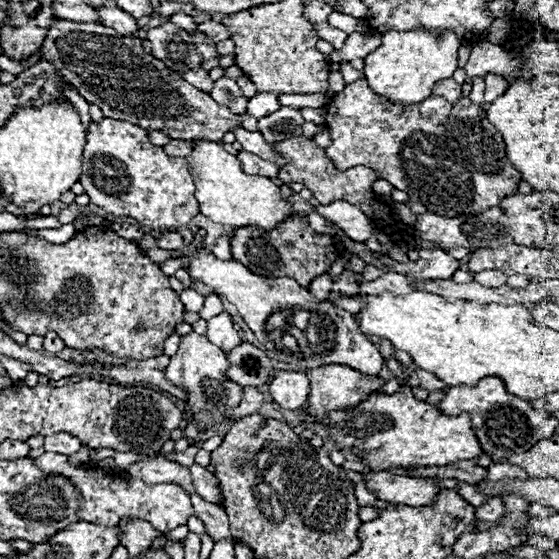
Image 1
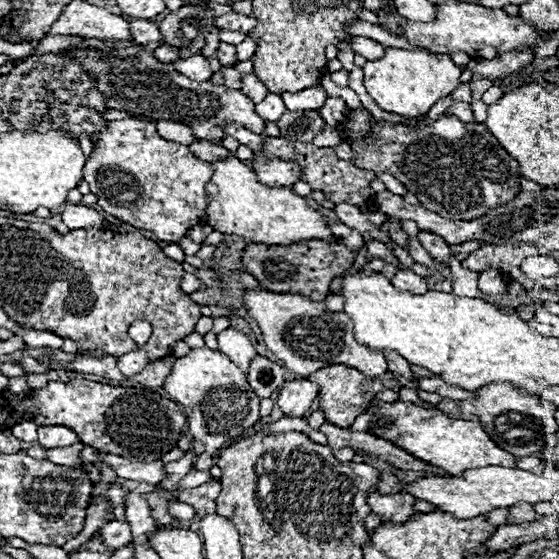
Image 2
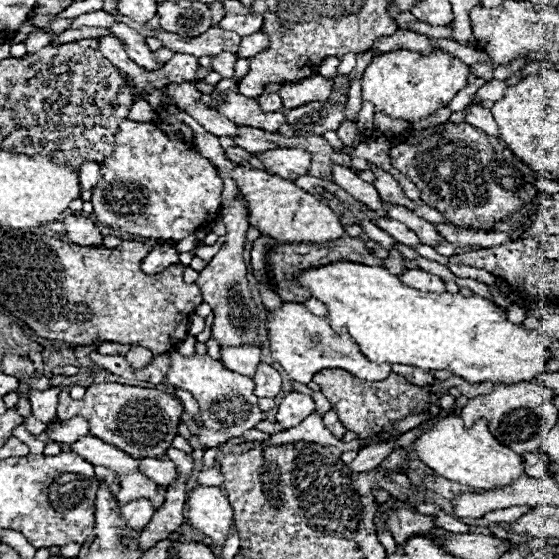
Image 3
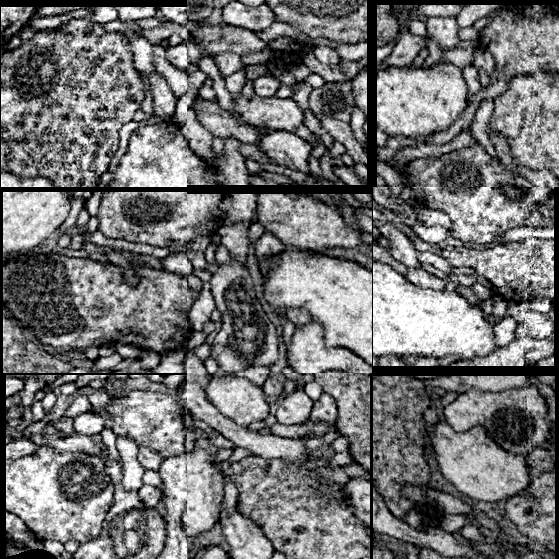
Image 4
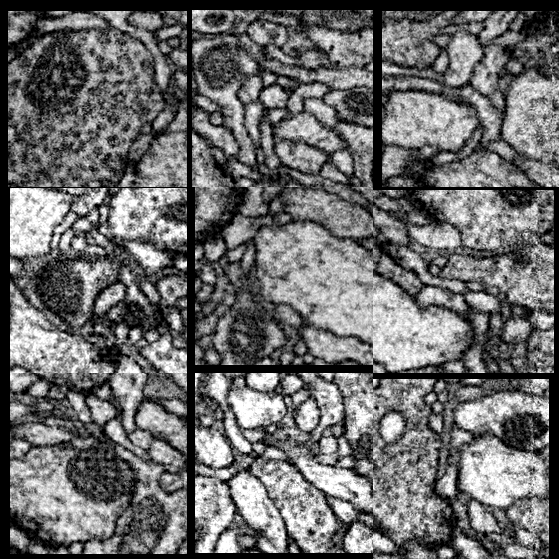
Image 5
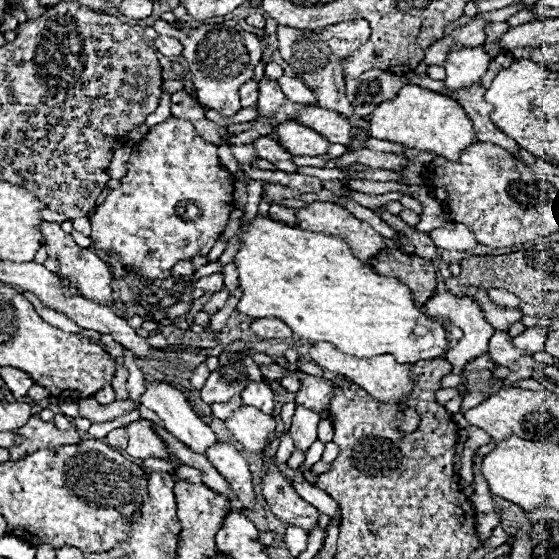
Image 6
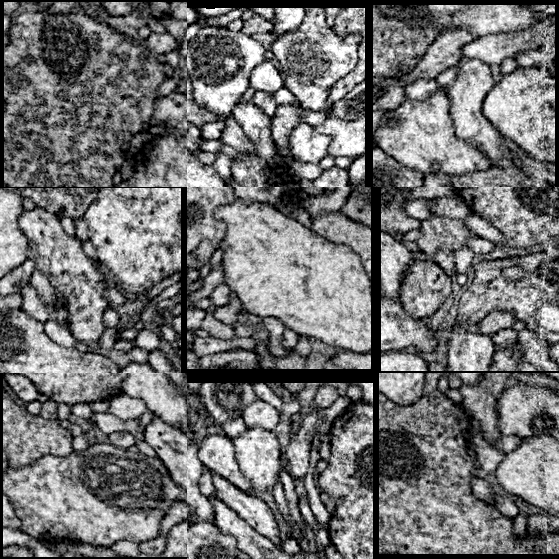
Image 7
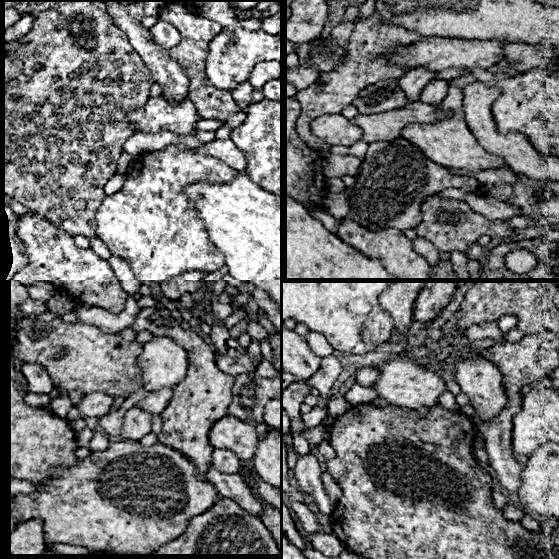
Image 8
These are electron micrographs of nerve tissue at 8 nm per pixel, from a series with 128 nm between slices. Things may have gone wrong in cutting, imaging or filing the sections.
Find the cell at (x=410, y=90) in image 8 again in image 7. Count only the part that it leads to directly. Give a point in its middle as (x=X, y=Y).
(x=445, y=54)

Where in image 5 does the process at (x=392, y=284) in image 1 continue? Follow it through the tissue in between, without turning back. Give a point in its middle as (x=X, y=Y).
(x=430, y=296)

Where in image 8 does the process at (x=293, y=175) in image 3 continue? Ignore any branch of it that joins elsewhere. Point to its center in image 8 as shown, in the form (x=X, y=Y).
(x=335, y=129)

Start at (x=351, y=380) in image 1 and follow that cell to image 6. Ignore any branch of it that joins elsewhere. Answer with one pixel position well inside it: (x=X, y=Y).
(x=403, y=508)

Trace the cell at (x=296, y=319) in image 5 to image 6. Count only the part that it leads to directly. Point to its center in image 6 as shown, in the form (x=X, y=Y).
(x=265, y=328)

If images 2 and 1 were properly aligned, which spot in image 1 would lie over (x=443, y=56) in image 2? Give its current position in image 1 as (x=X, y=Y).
(x=445, y=45)

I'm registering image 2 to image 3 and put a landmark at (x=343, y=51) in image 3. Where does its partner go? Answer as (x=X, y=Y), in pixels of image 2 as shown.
(x=340, y=54)

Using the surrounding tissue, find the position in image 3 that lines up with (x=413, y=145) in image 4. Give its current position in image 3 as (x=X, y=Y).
(x=408, y=138)

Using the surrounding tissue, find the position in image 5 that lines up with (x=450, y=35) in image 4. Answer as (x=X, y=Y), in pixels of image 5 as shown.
(x=462, y=43)

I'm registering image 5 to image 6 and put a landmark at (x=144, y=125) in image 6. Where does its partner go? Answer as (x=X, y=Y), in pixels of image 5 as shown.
(x=151, y=135)

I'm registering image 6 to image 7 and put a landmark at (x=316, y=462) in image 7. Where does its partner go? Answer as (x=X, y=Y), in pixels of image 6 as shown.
(x=317, y=453)

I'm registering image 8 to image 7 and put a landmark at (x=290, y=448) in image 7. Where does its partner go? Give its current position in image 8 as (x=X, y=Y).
(x=295, y=441)

